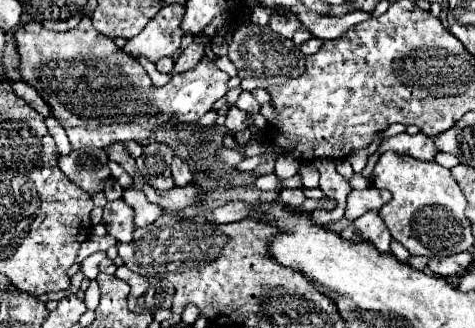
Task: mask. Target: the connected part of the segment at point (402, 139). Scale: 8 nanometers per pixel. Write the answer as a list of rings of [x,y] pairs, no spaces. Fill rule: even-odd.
[[[402,133],[402,135],[382,139],[378,151],[380,153],[396,151],[396,153],[404,153],[404,155],[410,155],[410,157],[416,157],[416,159],[422,159],[422,161],[432,161],[434,155],[436,155],[434,143],[424,133],[418,133],[418,135]]]

